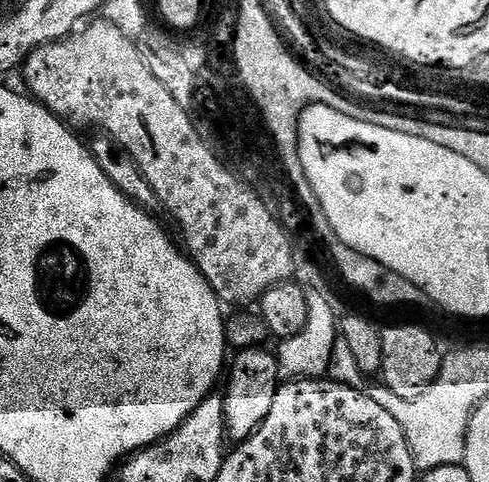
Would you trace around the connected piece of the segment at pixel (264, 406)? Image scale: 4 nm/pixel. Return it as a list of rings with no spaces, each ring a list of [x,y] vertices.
[[[260,345],[238,349],[232,355],[227,366],[229,383],[225,386],[225,432],[234,443],[245,442],[267,420],[267,412],[271,412],[271,404],[275,400],[275,392],[279,385],[277,356],[272,349],[265,350]]]

